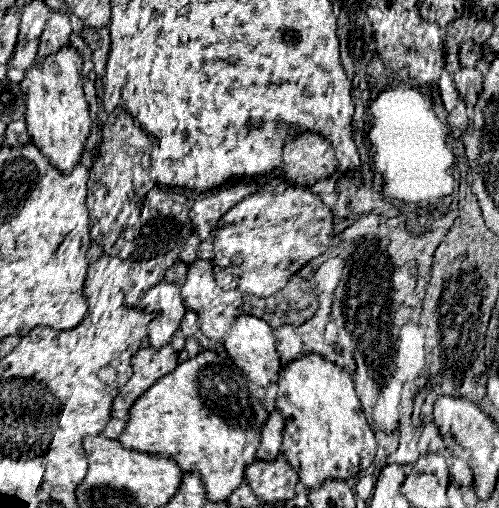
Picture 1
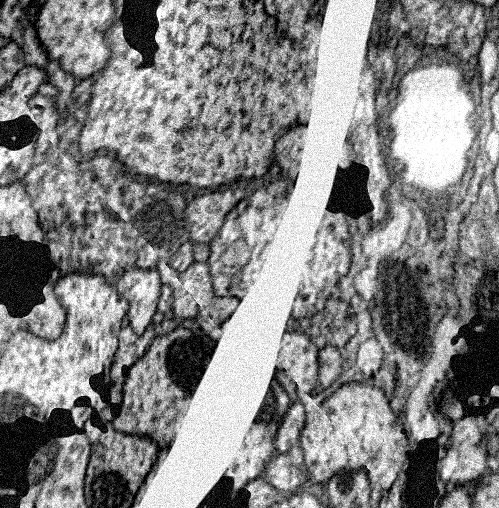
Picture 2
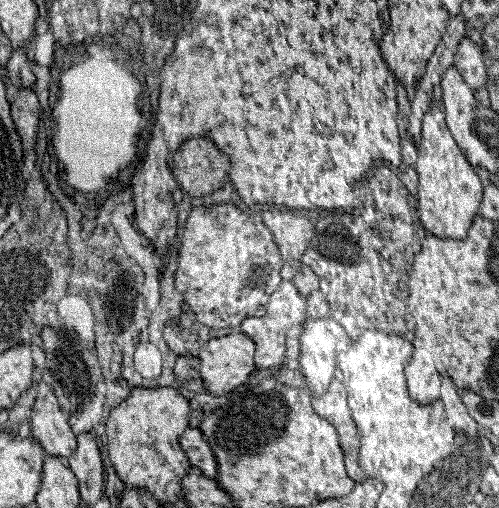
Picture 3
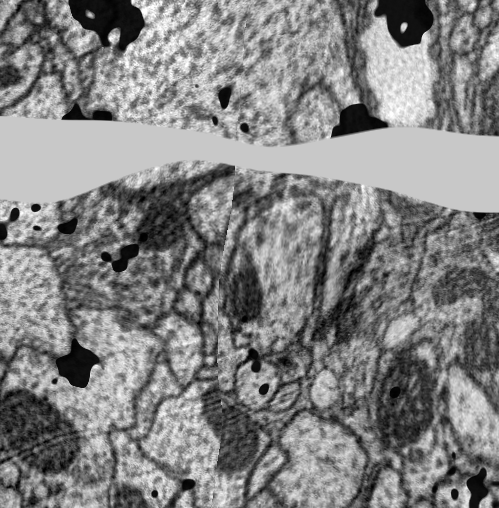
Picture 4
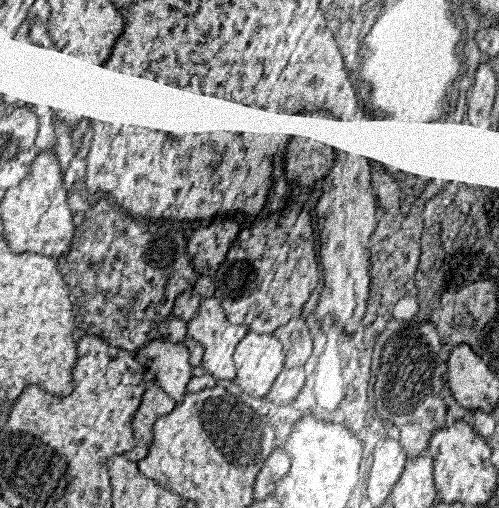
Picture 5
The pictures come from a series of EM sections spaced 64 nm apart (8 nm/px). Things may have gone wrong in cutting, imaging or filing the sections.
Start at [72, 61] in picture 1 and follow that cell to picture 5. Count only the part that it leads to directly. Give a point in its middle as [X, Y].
[35, 216]

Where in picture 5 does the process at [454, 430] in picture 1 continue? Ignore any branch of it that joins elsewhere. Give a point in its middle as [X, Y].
[477, 388]

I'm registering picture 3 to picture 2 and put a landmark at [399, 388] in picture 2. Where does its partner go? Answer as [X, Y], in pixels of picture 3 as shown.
[117, 375]

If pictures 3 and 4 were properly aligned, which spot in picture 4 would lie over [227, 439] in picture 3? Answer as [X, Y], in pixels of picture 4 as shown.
[241, 452]

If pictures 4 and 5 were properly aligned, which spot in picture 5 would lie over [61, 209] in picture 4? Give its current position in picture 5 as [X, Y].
[68, 208]

